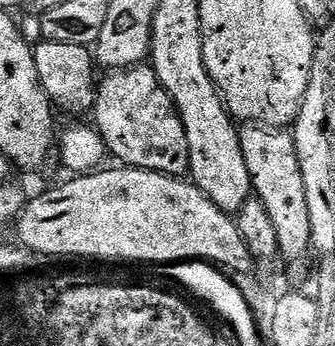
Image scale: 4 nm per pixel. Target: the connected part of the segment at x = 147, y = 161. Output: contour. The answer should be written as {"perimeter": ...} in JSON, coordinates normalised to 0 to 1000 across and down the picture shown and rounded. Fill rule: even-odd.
{"perimeter":[[[457,191],[370,194],[307,217],[281,266],[275,355],[313,408],[319,439],[379,483],[552,509],[567,491],[567,457],[549,350],[537,350],[537,327],[478,246]]]}

